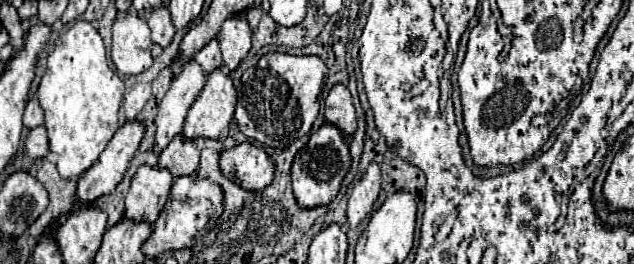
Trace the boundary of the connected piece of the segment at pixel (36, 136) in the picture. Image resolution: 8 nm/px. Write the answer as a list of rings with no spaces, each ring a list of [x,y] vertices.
[[[38,126],[28,132],[26,142],[24,142],[26,154],[30,158],[44,158],[48,154],[48,138],[46,138],[46,128]]]

